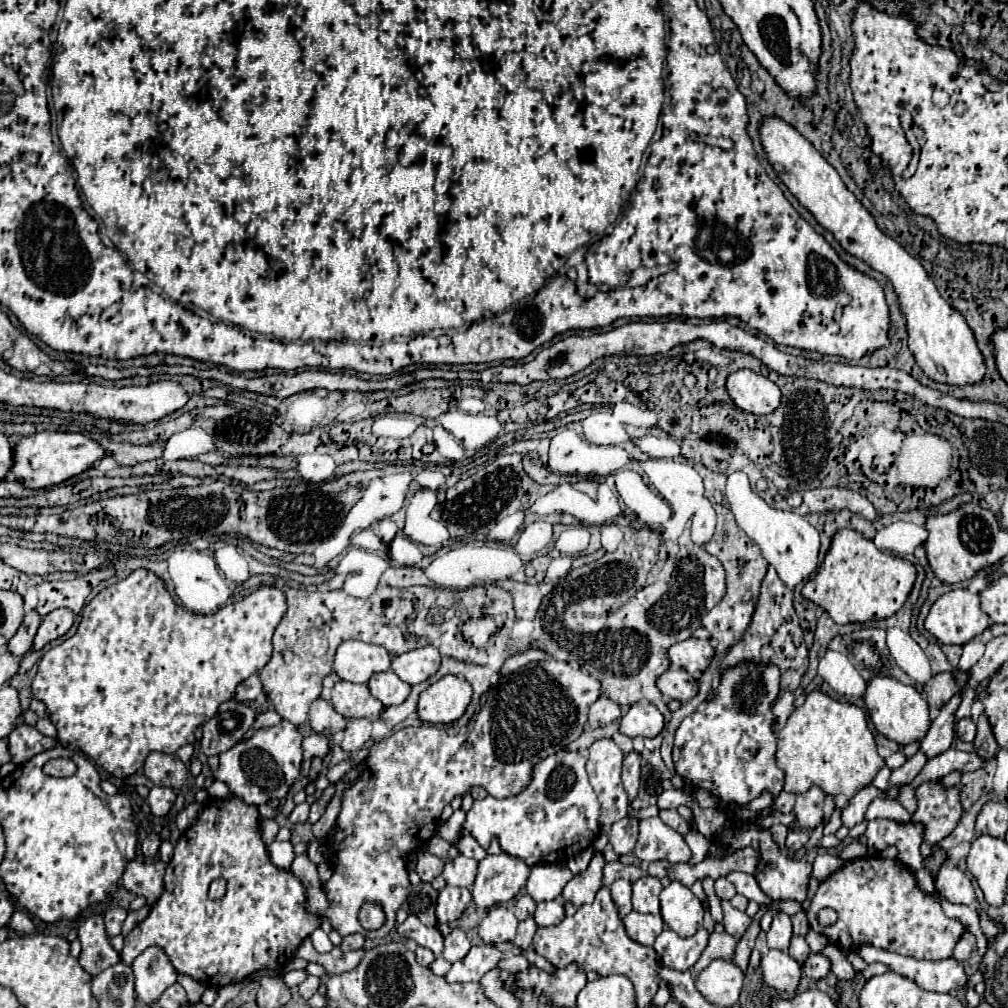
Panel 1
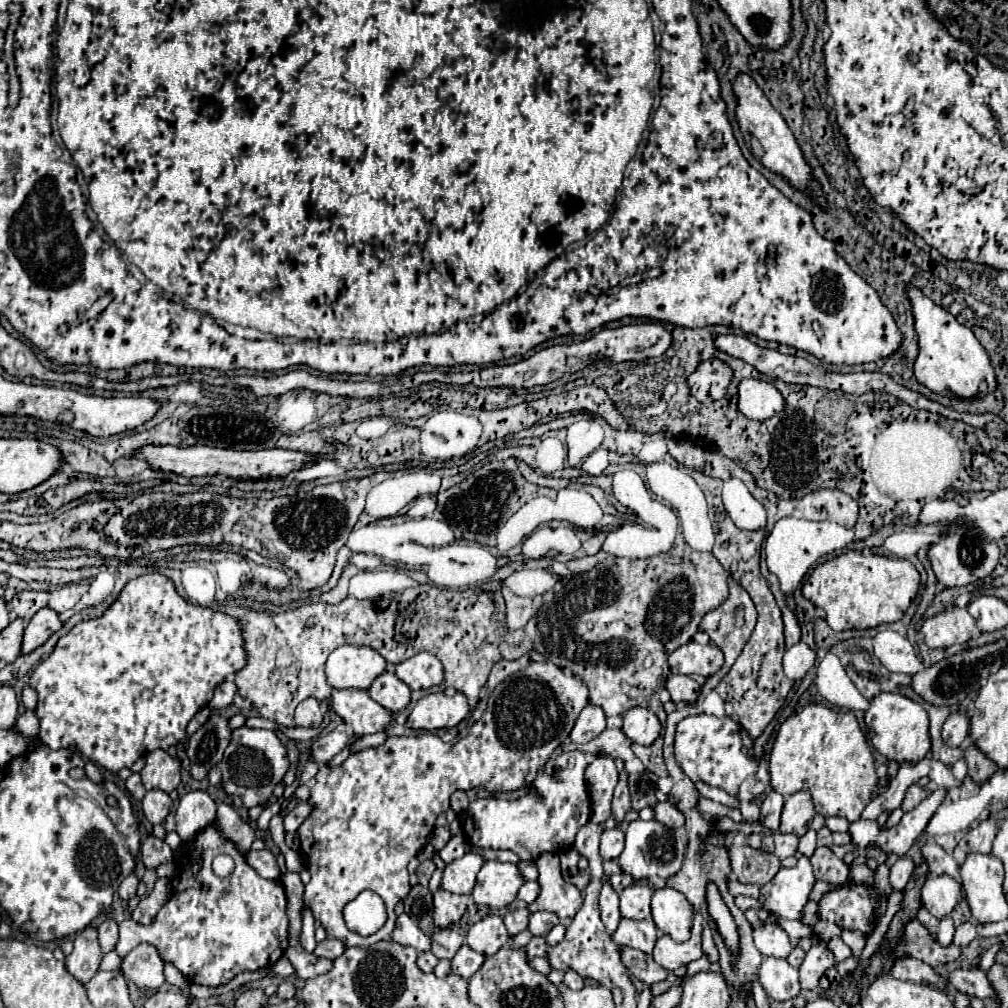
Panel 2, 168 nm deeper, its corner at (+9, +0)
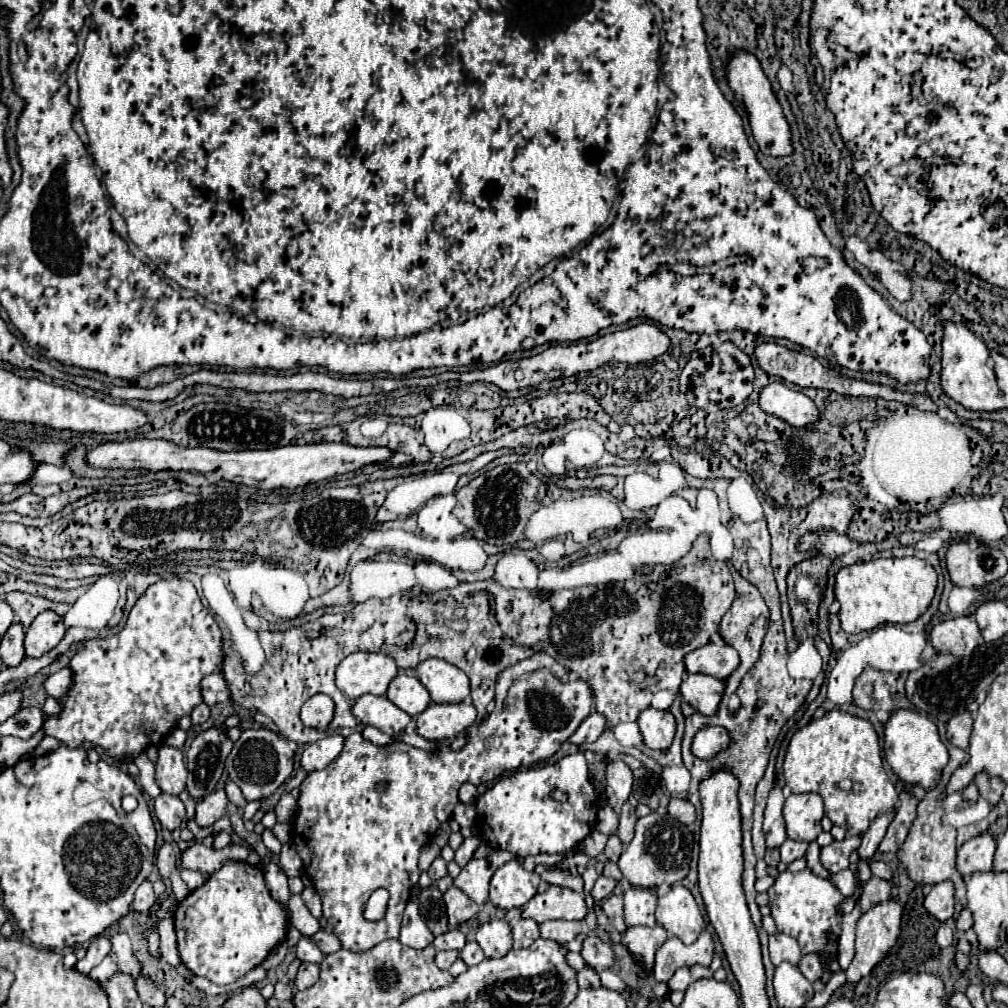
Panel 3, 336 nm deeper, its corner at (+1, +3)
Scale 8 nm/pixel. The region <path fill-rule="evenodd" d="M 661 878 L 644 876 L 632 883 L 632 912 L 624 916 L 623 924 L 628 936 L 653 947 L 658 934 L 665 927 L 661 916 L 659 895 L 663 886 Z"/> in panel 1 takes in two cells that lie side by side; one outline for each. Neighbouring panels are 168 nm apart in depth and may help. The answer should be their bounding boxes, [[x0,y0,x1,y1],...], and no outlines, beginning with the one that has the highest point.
[[632,876,663,915],[623,909,665,947]]

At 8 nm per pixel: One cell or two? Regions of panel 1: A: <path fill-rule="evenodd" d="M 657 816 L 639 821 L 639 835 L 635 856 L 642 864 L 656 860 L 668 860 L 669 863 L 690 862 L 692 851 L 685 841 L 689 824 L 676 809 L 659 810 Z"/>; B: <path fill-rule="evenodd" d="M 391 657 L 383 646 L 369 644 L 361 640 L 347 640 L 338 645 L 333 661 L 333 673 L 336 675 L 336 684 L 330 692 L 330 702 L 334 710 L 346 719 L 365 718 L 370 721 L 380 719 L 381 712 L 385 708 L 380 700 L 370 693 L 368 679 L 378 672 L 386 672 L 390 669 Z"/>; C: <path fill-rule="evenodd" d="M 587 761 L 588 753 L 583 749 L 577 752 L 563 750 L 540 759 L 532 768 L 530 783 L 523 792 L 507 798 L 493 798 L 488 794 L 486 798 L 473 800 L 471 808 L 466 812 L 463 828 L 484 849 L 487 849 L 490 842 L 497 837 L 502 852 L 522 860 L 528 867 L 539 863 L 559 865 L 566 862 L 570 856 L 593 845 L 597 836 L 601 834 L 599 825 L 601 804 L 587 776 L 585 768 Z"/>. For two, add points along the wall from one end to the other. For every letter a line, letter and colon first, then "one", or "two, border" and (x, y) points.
A: two, border (659, 815), (666, 824), (684, 837)
B: two, border (336, 678), (351, 681), (366, 683)
C: one

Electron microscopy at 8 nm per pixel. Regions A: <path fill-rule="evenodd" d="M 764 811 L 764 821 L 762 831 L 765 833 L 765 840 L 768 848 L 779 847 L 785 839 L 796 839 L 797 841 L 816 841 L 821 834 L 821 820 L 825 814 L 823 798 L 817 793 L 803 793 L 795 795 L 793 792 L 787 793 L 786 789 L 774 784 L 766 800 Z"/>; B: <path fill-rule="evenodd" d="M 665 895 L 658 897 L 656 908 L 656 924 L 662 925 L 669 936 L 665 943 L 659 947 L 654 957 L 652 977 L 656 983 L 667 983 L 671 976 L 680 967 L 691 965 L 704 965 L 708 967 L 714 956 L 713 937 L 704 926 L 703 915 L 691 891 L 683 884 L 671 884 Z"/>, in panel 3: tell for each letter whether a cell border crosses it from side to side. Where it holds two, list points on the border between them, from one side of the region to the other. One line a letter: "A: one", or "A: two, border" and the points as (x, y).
A: two, border (787, 793), (782, 807), (782, 817), (788, 837)
B: two, border (704, 928), (700, 931), (697, 938), (688, 944), (676, 936), (669, 935)

